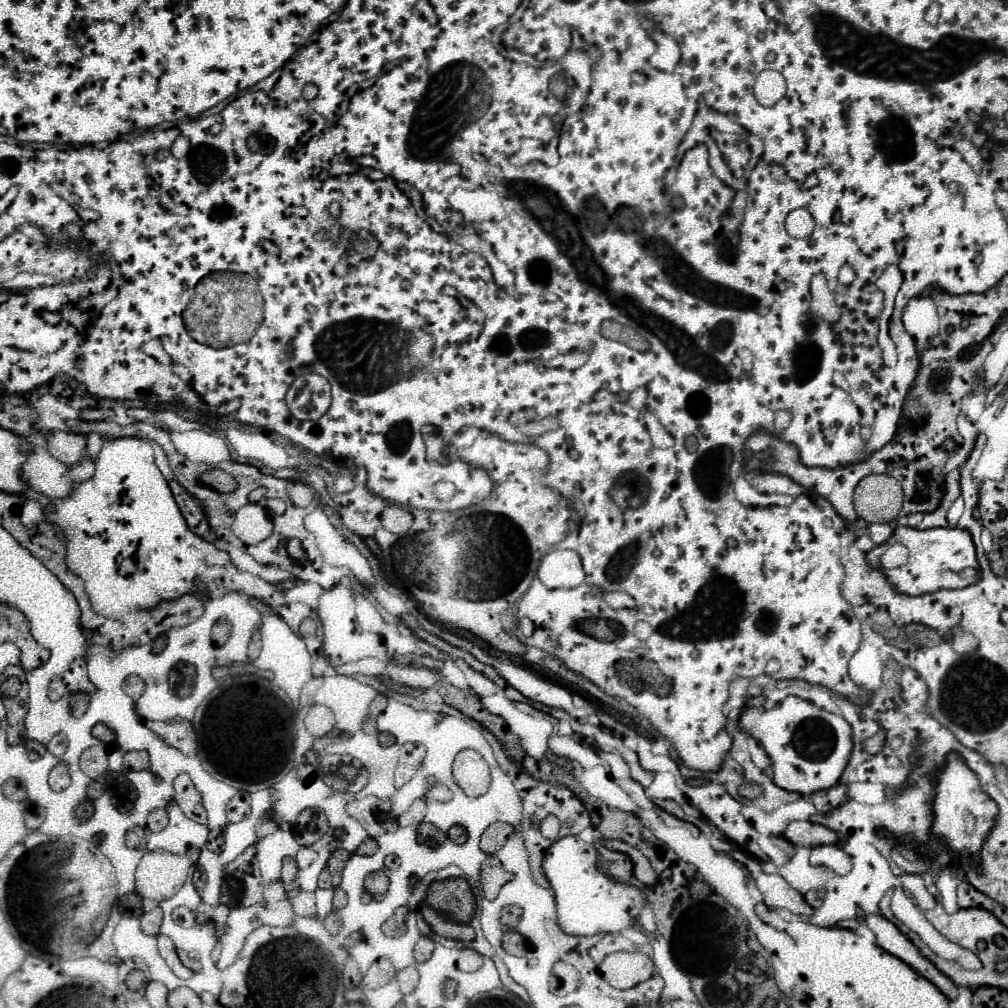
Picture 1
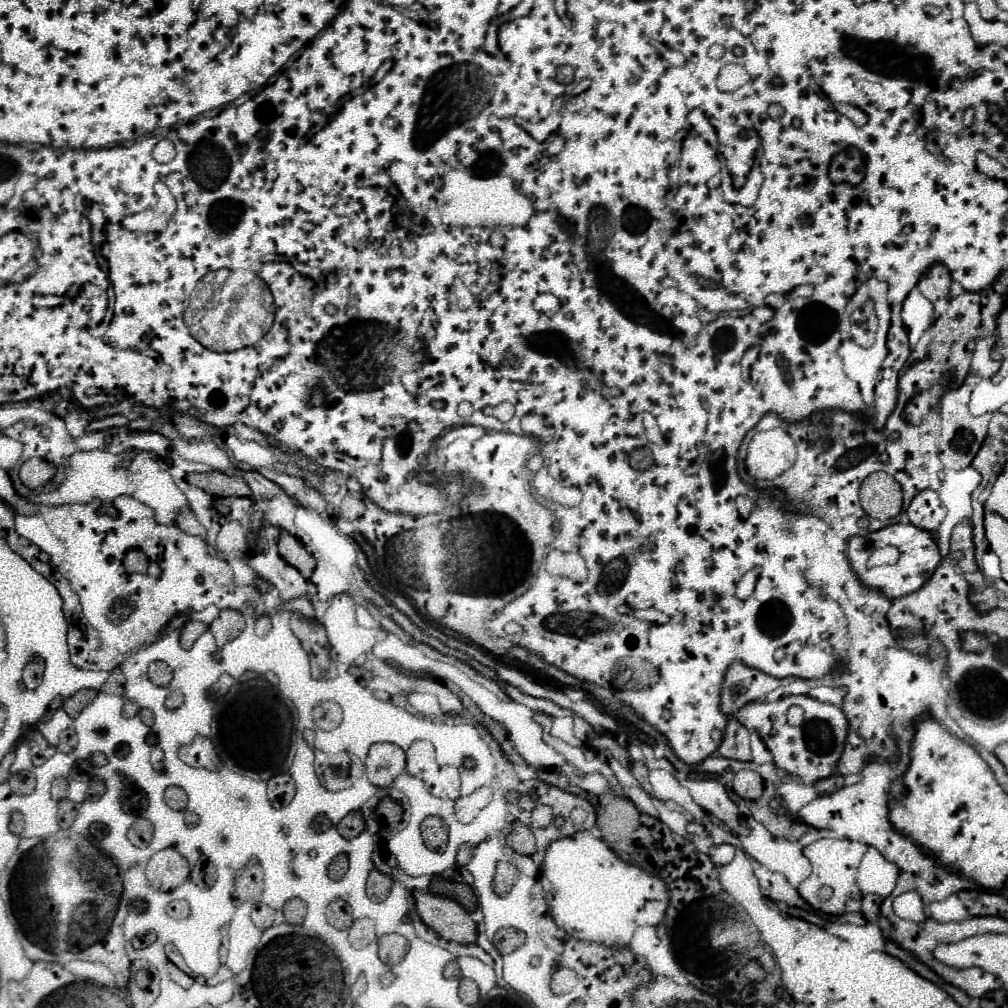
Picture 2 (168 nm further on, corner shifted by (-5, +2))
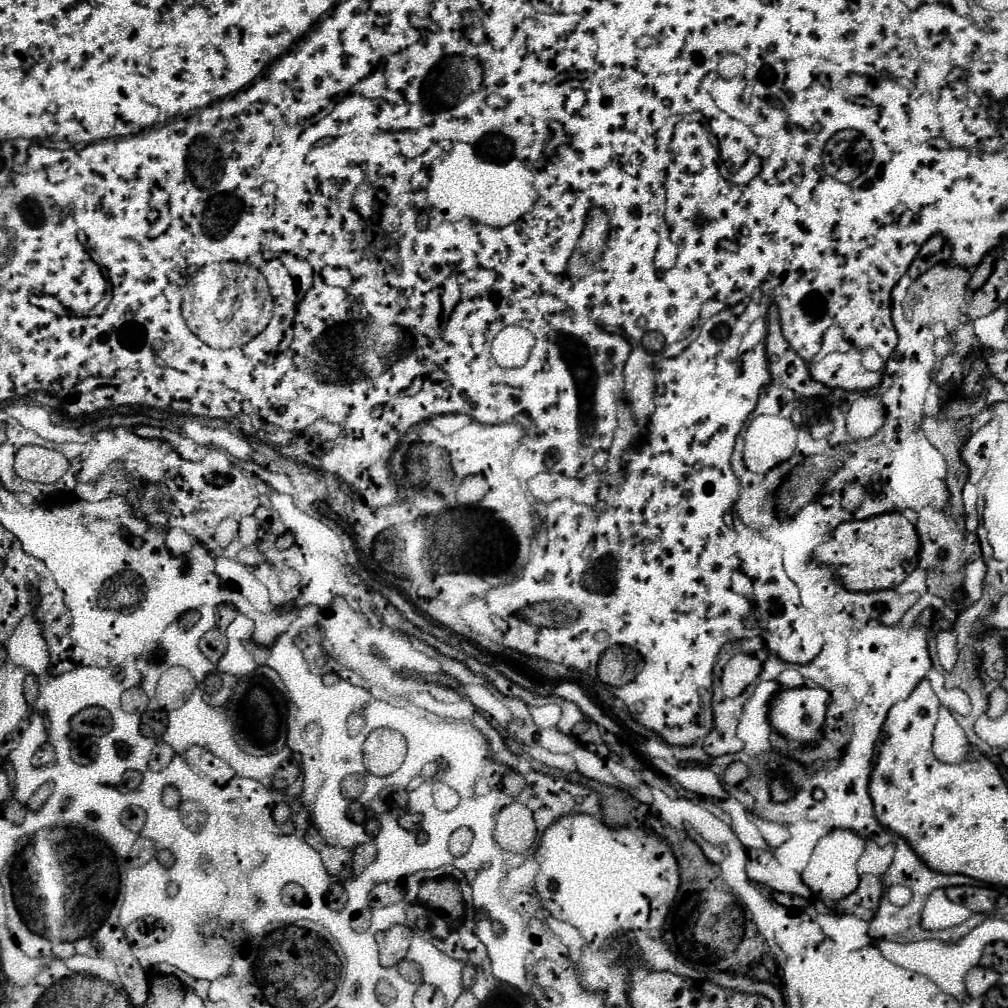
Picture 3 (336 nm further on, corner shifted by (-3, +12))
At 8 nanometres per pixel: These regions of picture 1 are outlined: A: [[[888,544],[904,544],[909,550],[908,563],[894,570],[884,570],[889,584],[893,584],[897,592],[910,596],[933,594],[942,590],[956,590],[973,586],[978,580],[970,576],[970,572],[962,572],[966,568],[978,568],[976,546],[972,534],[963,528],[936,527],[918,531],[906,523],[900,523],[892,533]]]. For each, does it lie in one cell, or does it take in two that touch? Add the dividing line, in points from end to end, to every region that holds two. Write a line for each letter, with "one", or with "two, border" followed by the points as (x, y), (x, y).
A: one

